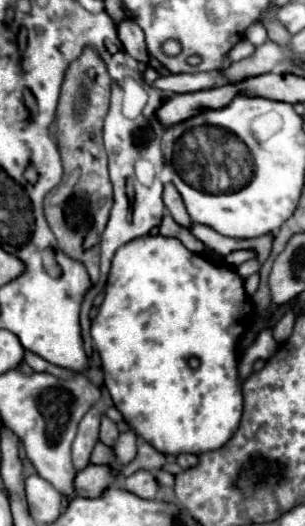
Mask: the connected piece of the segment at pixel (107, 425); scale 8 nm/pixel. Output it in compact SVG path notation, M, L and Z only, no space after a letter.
M103 415L103 419L101 419L101 433L99 433L99 439L101 439L105 445L113 447L115 441L117 441L117 435L119 435L117 425L115 425L109 417Z

